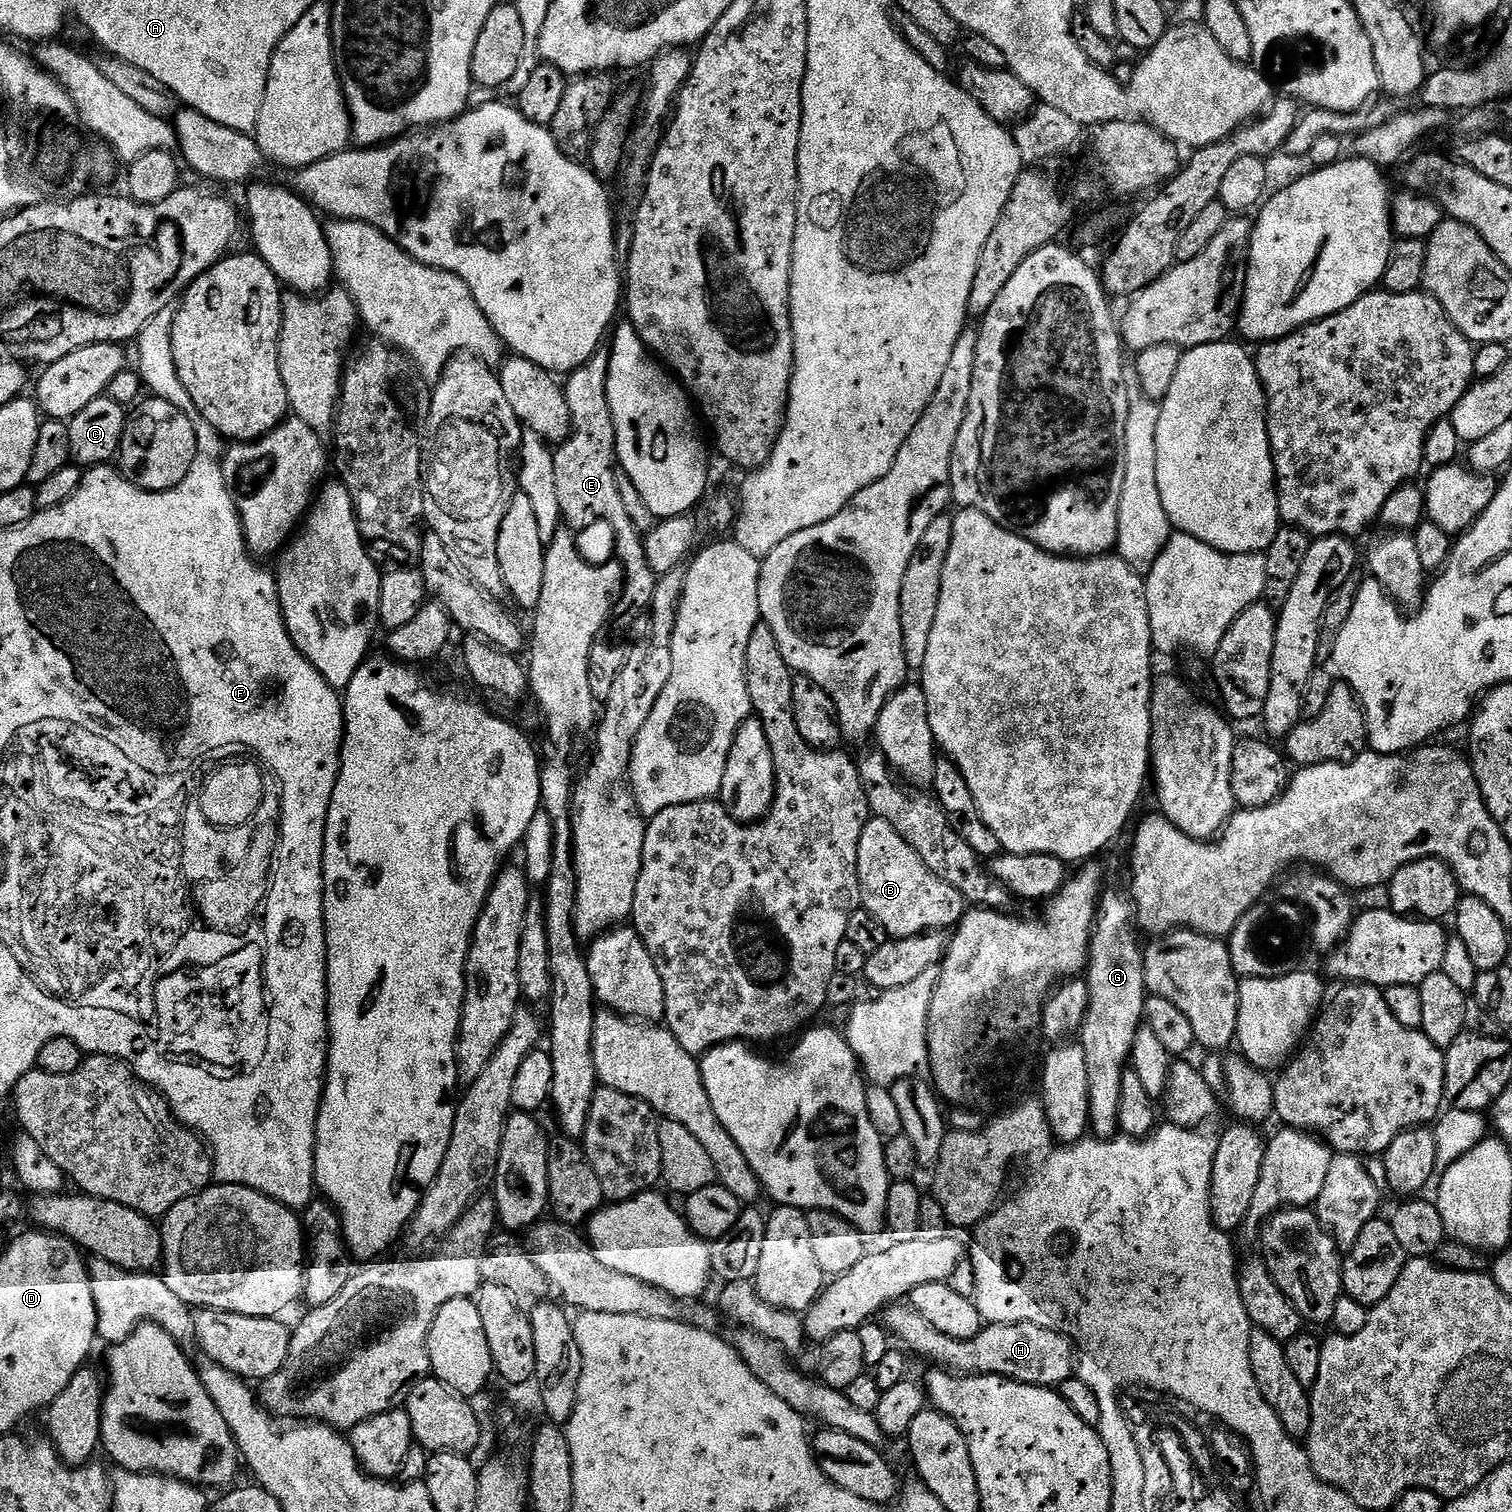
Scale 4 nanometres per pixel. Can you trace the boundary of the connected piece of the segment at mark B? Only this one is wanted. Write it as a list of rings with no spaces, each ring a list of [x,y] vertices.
[[[869,818],[864,823],[862,838],[858,842],[858,878],[863,911],[878,918],[878,922],[882,922],[882,926],[888,931],[889,937],[897,940],[917,936],[923,932],[955,929],[966,911],[964,895],[954,886],[942,882],[938,874],[931,872],[926,862],[922,862],[922,858],[918,858],[914,850],[910,850],[902,834],[898,834],[898,830],[894,830],[894,826],[890,826],[890,822],[885,820]]]

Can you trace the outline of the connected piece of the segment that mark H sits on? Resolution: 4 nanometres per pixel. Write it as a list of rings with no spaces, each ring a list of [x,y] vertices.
[[[904,1302],[885,1308],[882,1320],[889,1333],[895,1339],[897,1336],[901,1340],[899,1343],[913,1357],[921,1356],[937,1369],[961,1376],[1004,1376],[1007,1380],[1030,1386],[1059,1389],[1062,1382],[1073,1379],[1078,1368],[1076,1345],[1061,1332],[1034,1326],[1034,1322],[988,1324],[981,1327],[974,1338],[955,1340],[950,1334],[942,1334],[942,1330],[930,1326],[928,1319],[922,1318],[916,1308]]]

